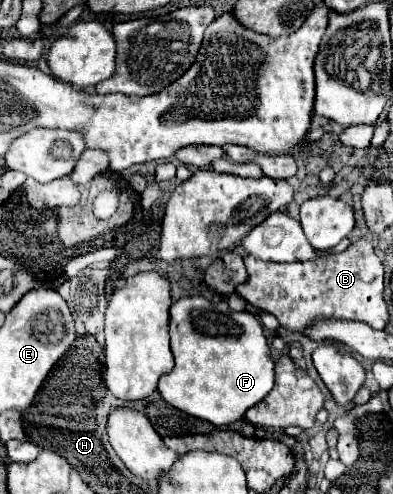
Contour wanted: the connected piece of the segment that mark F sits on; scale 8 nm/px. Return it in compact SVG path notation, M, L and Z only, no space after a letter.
M228 295L218 305L204 297L182 297L170 307L170 349L174 355L174 369L162 375L158 391L162 399L198 419L212 425L230 425L244 417L244 413L260 403L274 387L274 361L270 359L268 341L264 337L262 323L252 311L232 311L228 307Z

